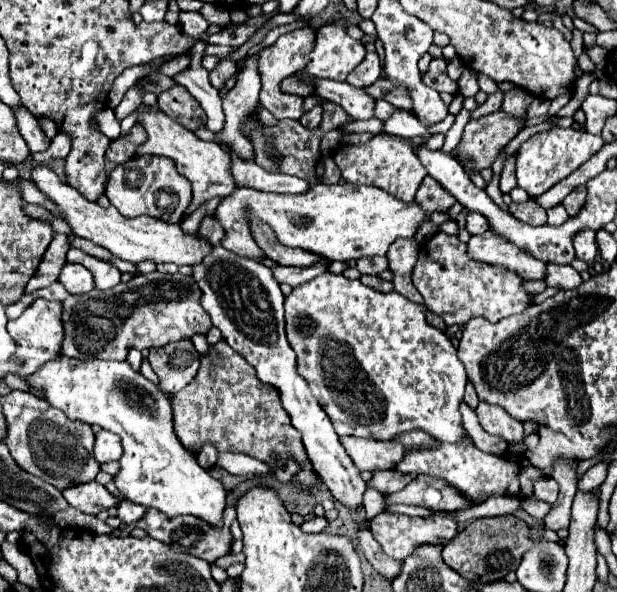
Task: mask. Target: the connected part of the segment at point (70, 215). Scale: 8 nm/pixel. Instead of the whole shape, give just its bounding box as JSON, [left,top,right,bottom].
[32,166,208,266]

